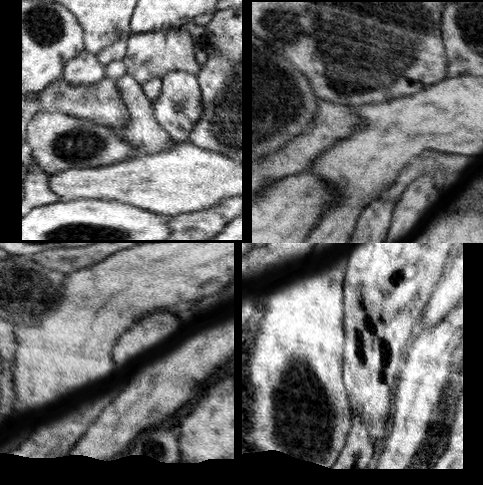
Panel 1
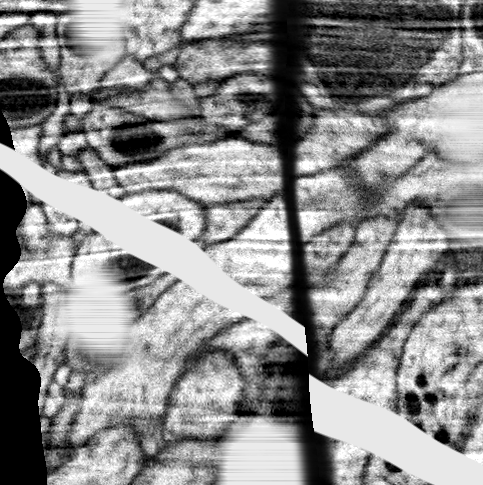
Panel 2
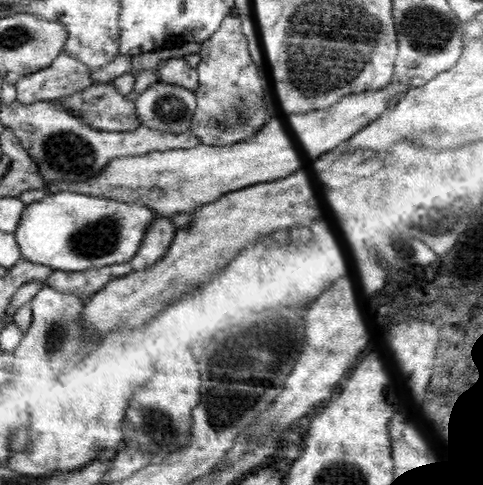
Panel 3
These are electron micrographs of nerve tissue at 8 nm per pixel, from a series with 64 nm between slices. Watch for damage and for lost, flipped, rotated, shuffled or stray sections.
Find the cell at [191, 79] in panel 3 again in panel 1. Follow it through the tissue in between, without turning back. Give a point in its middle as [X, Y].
[146, 55]

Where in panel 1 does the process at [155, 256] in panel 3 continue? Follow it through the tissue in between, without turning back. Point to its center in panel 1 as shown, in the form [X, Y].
[194, 229]

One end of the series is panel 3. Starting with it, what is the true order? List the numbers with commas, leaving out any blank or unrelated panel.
3, 2, 1

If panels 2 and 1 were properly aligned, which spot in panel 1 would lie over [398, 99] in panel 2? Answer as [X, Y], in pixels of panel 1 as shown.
[391, 94]

